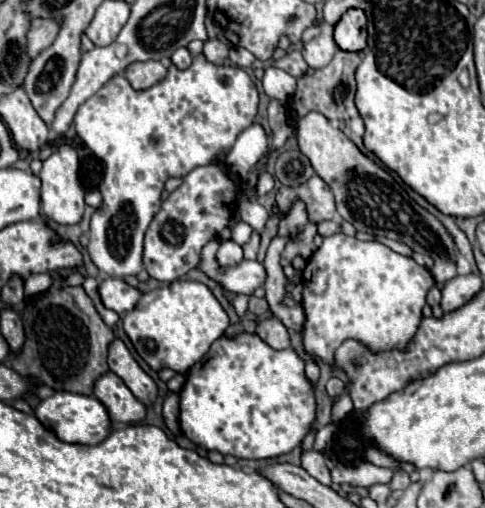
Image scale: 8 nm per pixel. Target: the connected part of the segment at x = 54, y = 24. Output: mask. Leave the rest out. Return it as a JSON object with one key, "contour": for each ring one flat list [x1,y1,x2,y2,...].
{"contour":[[45,18,33,20,31,30,27,32,29,56,35,58,41,50,45,50,49,44,53,44,59,28,61,28,61,22,57,22,57,20,45,20]]}

